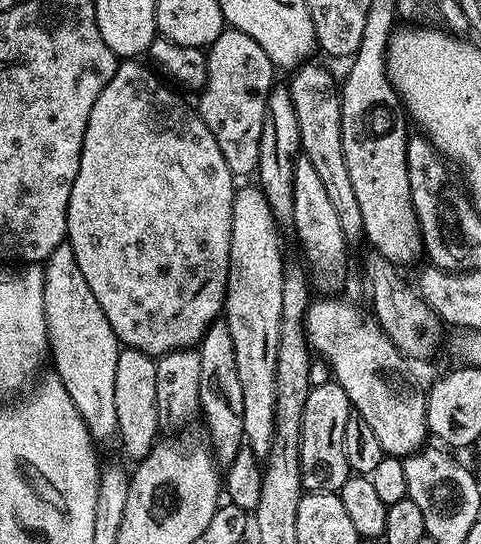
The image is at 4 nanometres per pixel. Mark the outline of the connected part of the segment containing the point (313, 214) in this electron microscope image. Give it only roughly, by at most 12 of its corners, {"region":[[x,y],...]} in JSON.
{"region":[[294,164],[294,226],[313,290],[346,283],[348,240],[316,169]]}

